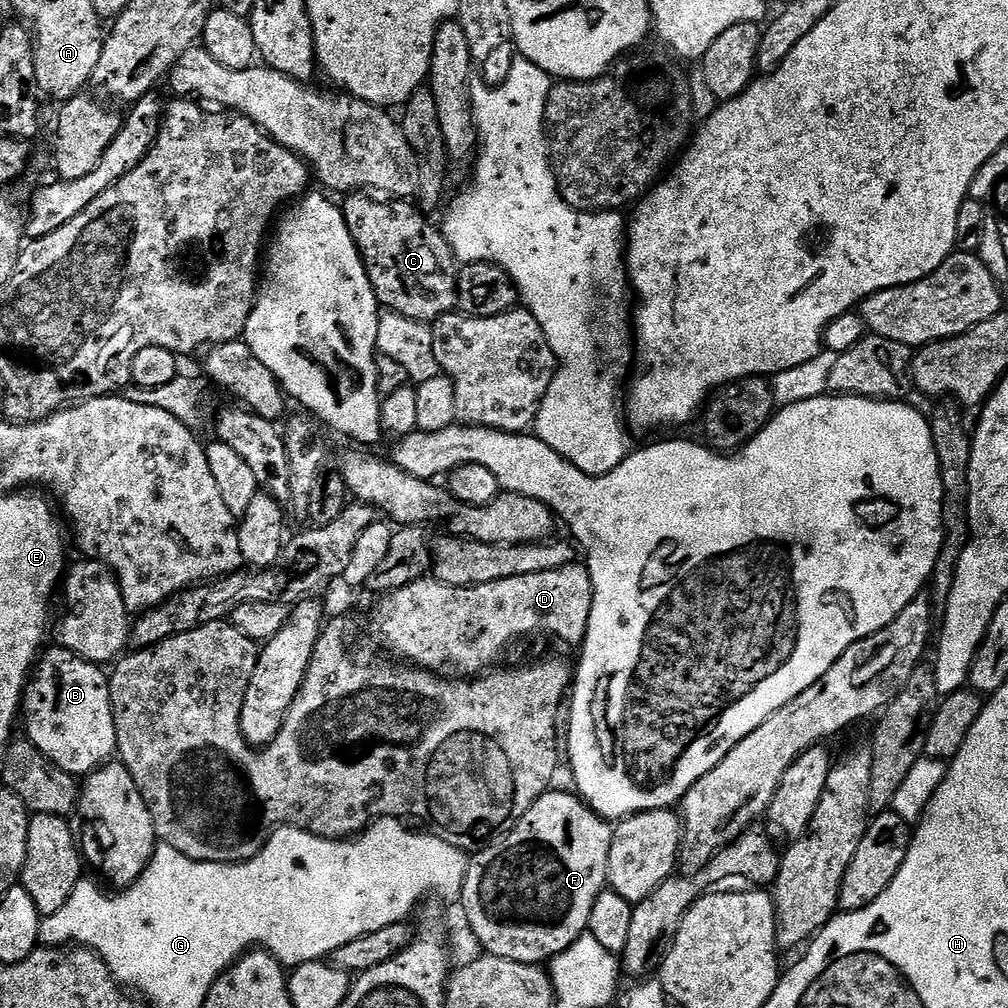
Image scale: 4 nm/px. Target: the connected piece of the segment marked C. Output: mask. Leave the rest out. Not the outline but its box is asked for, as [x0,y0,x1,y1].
[342,190,457,322]

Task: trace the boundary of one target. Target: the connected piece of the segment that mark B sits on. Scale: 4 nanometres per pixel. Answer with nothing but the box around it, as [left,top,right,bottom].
[22,646,117,778]

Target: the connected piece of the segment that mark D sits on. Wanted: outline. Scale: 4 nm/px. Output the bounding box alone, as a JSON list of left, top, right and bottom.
[372,562,594,678]

